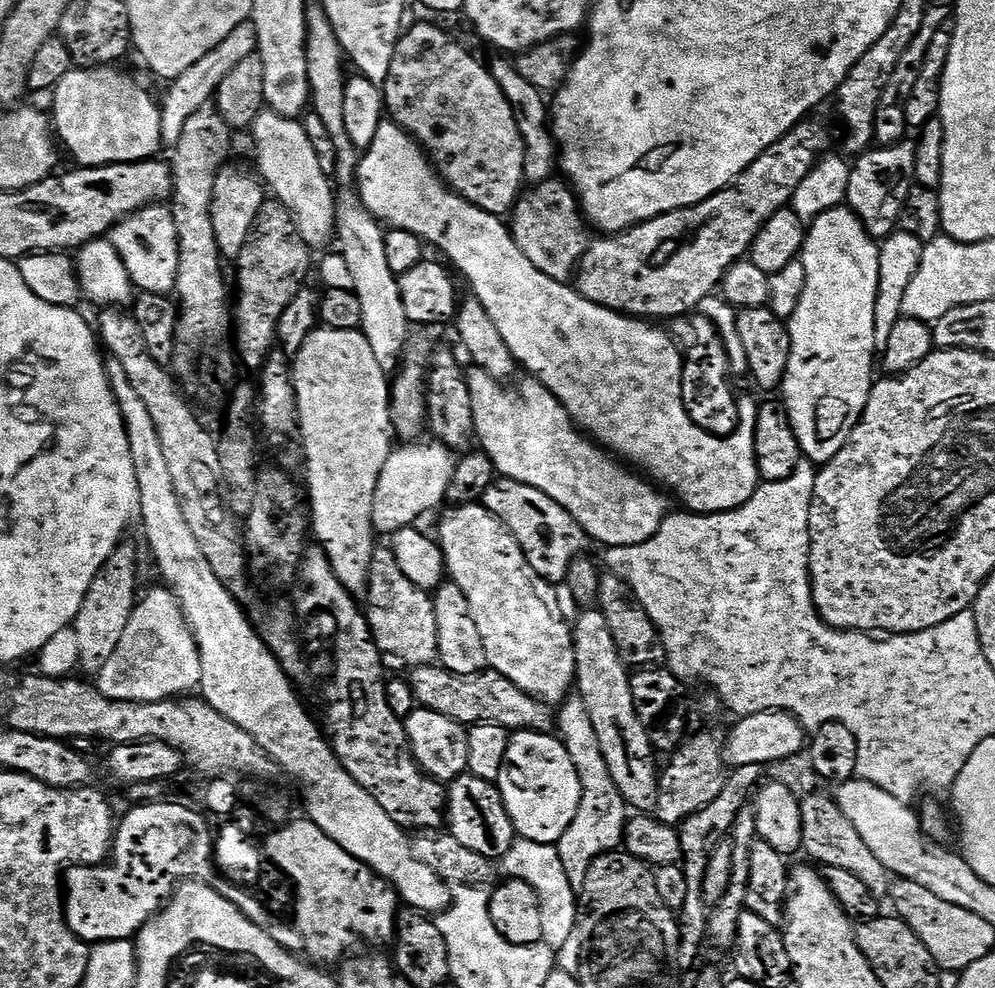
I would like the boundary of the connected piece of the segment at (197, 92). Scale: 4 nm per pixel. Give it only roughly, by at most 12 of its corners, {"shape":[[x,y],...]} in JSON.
{"shape":[[255,25],[234,26],[169,83],[162,141],[176,145],[222,78],[257,55]]}

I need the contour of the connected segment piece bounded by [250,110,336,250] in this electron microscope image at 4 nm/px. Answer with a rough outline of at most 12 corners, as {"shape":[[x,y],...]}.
{"shape":[[299,119],[250,129],[258,176],[313,250],[336,234],[336,192]]}

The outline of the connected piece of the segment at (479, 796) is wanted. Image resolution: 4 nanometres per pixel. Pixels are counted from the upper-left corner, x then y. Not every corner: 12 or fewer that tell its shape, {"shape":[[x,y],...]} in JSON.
{"shape":[[493,781],[446,791],[451,836],[493,862],[518,840]]}

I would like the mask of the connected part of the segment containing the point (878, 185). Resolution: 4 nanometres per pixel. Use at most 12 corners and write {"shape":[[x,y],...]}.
{"shape":[[916,145],[855,157],[846,204],[882,242],[914,187]]}

